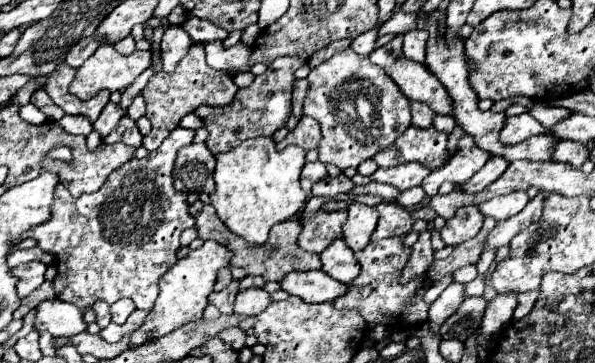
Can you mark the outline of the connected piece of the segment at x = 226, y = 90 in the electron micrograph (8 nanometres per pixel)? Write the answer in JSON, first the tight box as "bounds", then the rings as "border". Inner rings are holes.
{"bounds":[143,44,237,152],"border":[[[193,44],[189,54],[177,64],[177,68],[167,74],[167,72],[159,72],[153,78],[149,78],[147,86],[143,88],[143,98],[147,102],[147,118],[151,120],[151,132],[143,138],[143,146],[151,152],[157,150],[157,146],[167,138],[167,134],[177,128],[179,120],[189,114],[195,112],[197,106],[207,104],[207,106],[227,106],[227,102],[231,102],[231,98],[235,98],[237,92],[237,84],[233,82],[233,78],[227,72],[219,72],[207,66],[205,62],[205,50],[201,44]]]}

